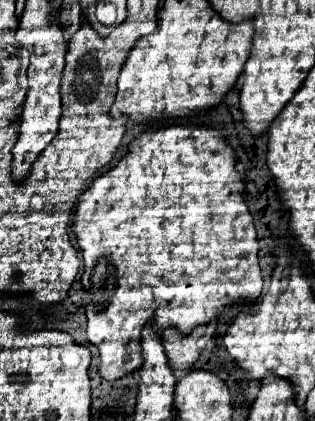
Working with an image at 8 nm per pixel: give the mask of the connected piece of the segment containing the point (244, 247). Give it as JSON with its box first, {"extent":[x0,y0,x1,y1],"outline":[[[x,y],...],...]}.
{"extent":[71,125,263,381],"outline":[[[171,125],[171,127],[159,127],[157,131],[149,131],[139,135],[131,147],[129,153],[119,161],[115,169],[109,173],[101,175],[95,179],[87,191],[79,197],[77,209],[75,209],[75,219],[71,223],[71,229],[77,239],[77,247],[83,253],[83,291],[89,295],[85,297],[85,315],[87,315],[87,341],[99,349],[101,365],[99,365],[99,375],[107,381],[121,379],[141,367],[141,329],[151,323],[153,331],[163,331],[167,327],[175,327],[181,335],[191,335],[191,331],[199,325],[207,325],[213,319],[217,319],[227,305],[235,303],[255,303],[255,299],[263,291],[263,277],[259,266],[258,252],[259,244],[257,231],[253,225],[253,217],[245,205],[243,191],[245,185],[239,179],[239,173],[235,169],[235,159],[233,159],[233,149],[225,143],[221,137],[219,129],[211,127],[195,127],[195,125]]]}

